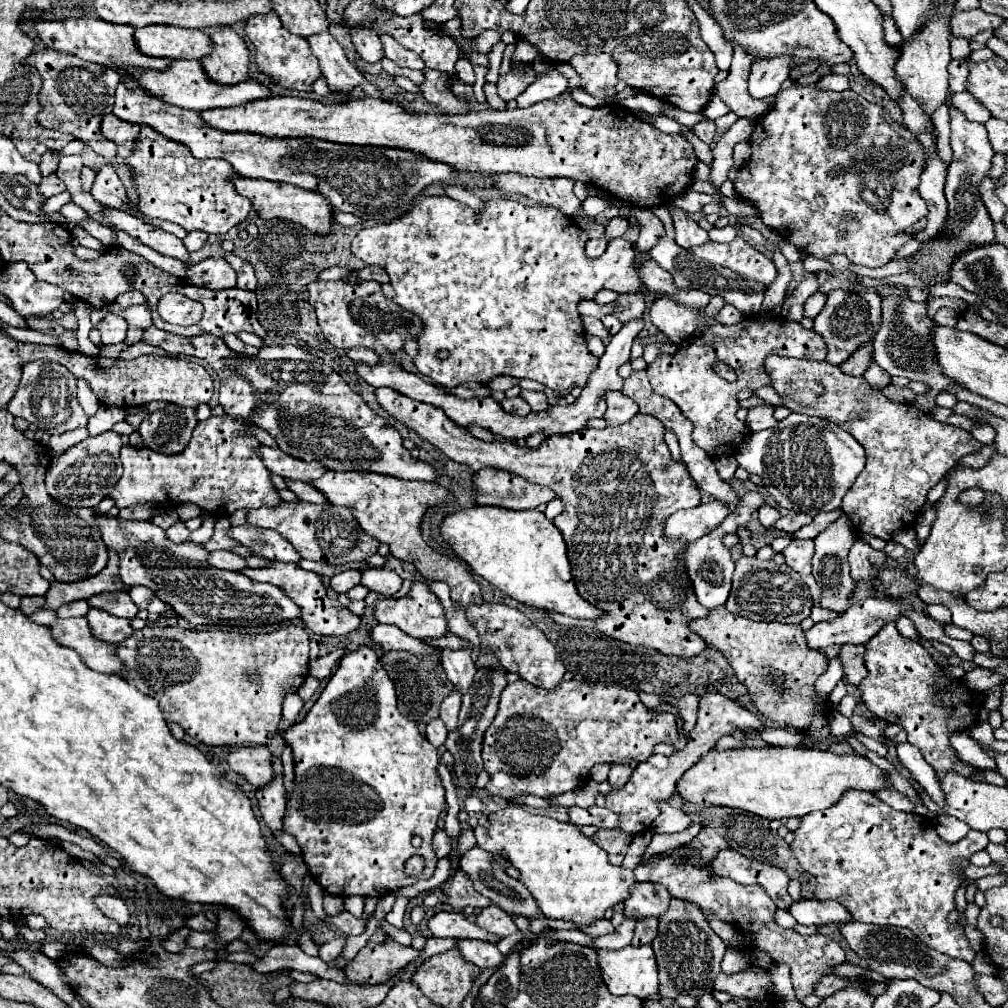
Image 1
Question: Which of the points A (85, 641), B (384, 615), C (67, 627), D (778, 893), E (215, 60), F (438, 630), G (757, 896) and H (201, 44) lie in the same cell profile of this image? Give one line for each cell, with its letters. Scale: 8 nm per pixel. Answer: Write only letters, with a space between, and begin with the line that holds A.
A C
B F
D
E
G
H

